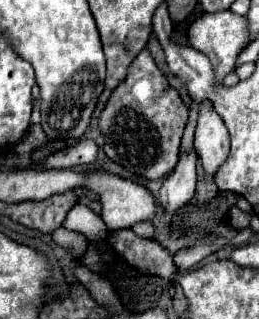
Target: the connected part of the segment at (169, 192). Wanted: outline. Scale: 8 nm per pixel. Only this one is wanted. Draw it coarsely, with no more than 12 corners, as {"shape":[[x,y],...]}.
{"shape":[[195,147],[179,155],[161,187],[167,219],[193,197]]}

